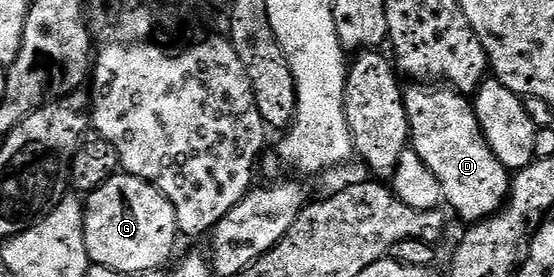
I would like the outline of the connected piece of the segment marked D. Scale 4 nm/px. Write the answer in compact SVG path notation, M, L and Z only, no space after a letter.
M412 82L403 89L403 102L408 131L410 133L410 148L416 152L421 162L428 167L437 182L440 183L440 195L443 203L448 203L462 219L467 222L484 220L488 216L495 216L500 211L508 196L510 183L509 169L494 158L488 143L478 126L476 109L473 101L467 95L461 94L451 86L441 86L436 82Z

